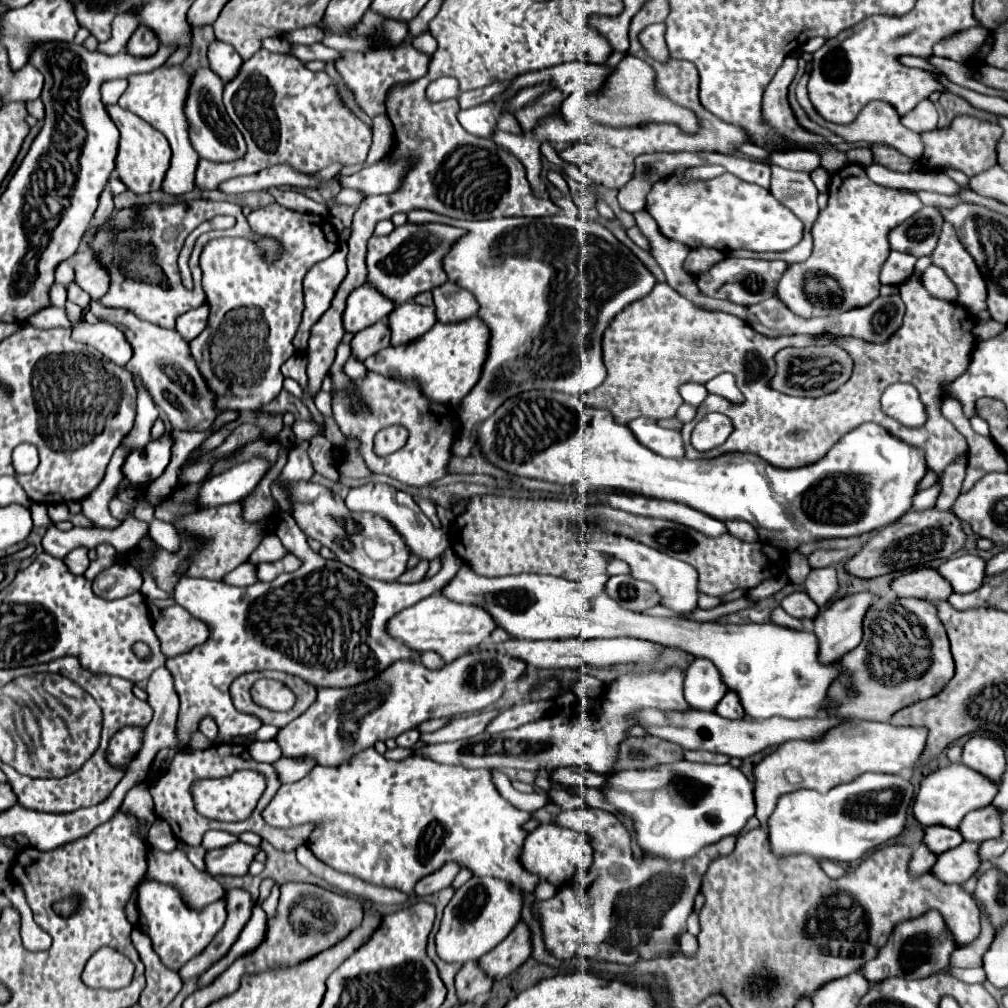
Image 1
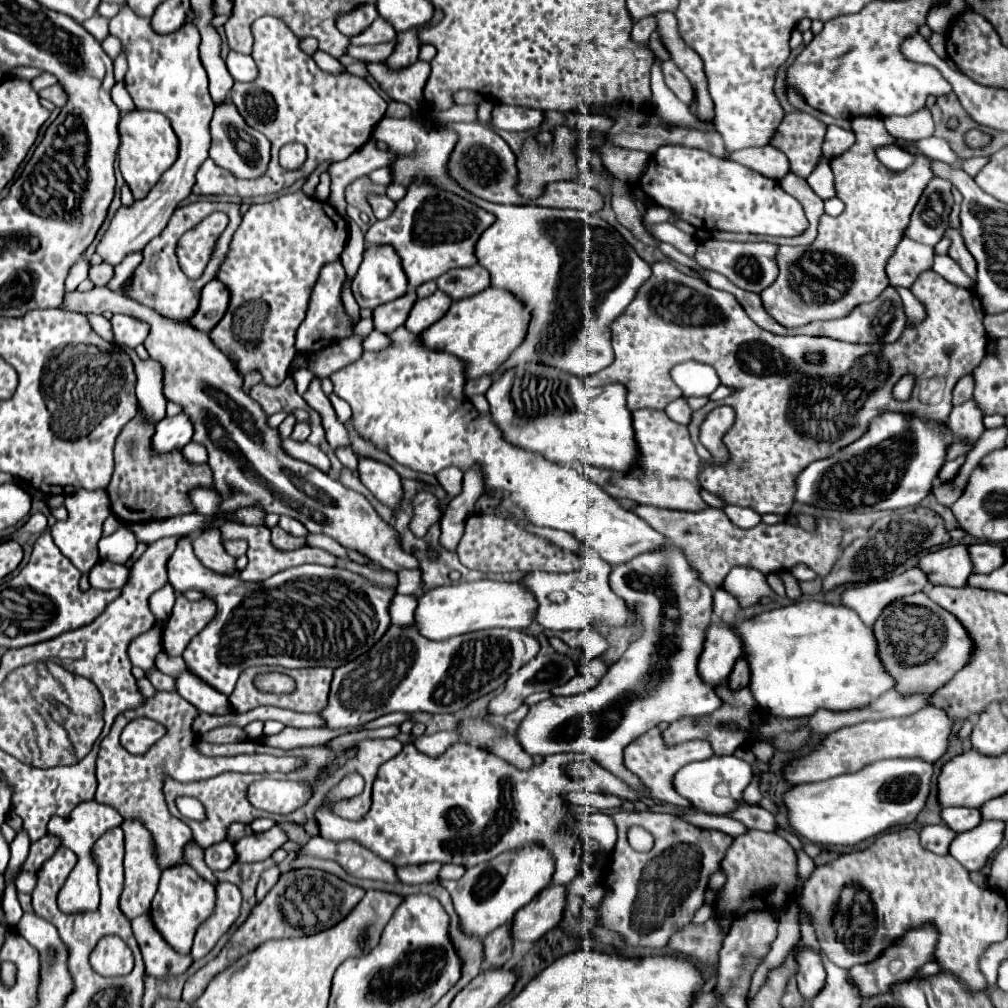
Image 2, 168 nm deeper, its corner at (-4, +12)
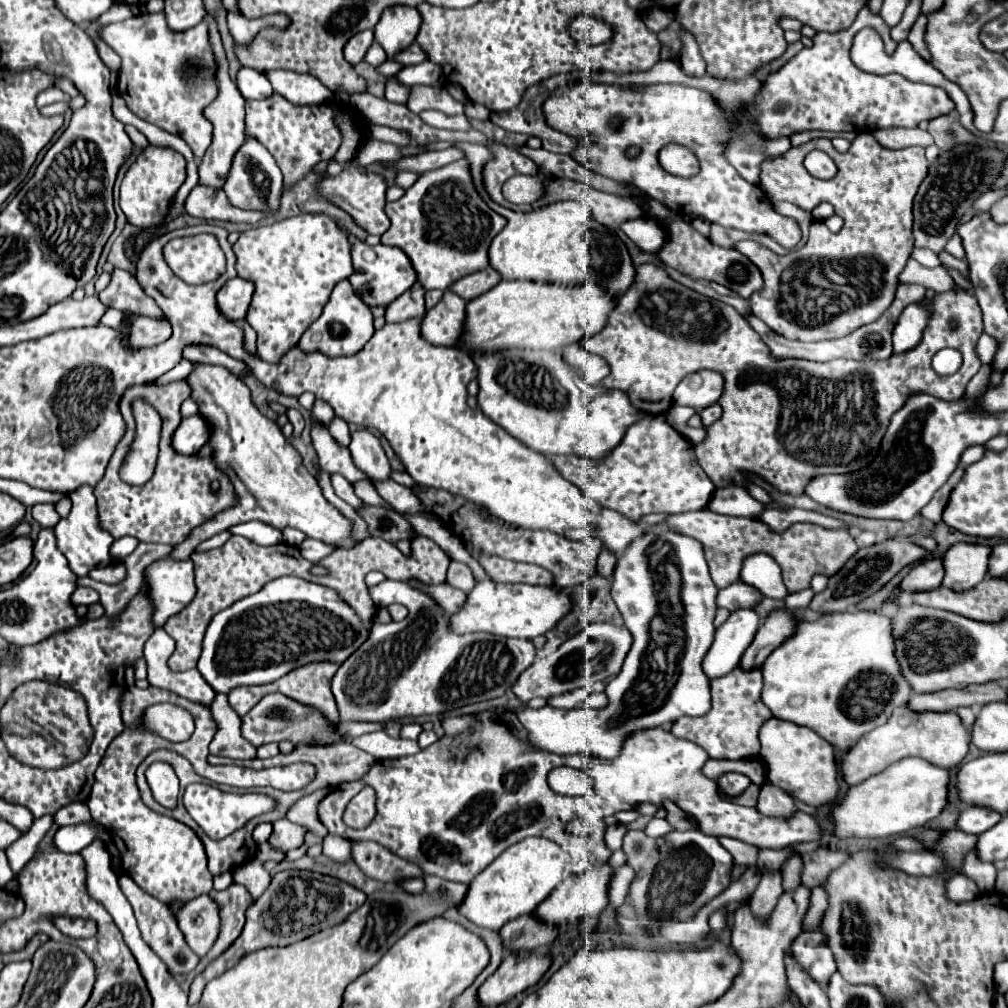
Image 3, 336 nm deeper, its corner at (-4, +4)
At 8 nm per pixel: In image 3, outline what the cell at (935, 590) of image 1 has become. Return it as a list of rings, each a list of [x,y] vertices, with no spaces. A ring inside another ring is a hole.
[[[953,544],[945,556],[945,580],[943,586],[963,592],[977,586],[987,576],[991,546],[985,544]]]

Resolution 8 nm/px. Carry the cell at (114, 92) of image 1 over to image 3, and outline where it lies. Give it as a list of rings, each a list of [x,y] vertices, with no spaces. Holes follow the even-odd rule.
[[[125,126],[125,132],[127,132],[127,136],[131,138],[131,142],[133,142],[137,148],[141,148],[141,150],[147,148],[147,144],[149,144],[147,138],[145,138],[145,136],[135,128],[135,126]]]

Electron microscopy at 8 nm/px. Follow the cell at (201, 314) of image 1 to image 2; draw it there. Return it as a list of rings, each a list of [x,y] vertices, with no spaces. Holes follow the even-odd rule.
[[[211,280],[209,284],[205,284],[197,314],[193,314],[189,322],[201,332],[209,332],[225,314],[227,304],[229,304],[229,290],[219,280]]]

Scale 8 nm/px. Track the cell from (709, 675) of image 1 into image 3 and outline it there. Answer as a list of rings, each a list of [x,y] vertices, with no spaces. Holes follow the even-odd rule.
[[[739,608],[731,612],[729,620],[717,628],[715,642],[703,660],[705,674],[709,678],[729,674],[739,664],[747,646],[753,642],[759,624],[761,618],[753,608]]]

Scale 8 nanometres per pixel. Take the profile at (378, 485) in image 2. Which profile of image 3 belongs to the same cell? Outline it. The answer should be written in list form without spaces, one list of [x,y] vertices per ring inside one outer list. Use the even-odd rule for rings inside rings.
[[[357,430],[351,434],[351,444],[349,444],[351,458],[357,468],[361,468],[371,480],[389,480],[391,466],[385,456],[385,450],[379,442],[377,436],[373,436],[369,430]]]

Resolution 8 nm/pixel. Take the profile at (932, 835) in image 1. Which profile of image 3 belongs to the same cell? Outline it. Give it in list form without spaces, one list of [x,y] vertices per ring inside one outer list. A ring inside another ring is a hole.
[[[965,808],[957,820],[957,828],[969,834],[983,834],[993,828],[1003,816],[991,808]]]

